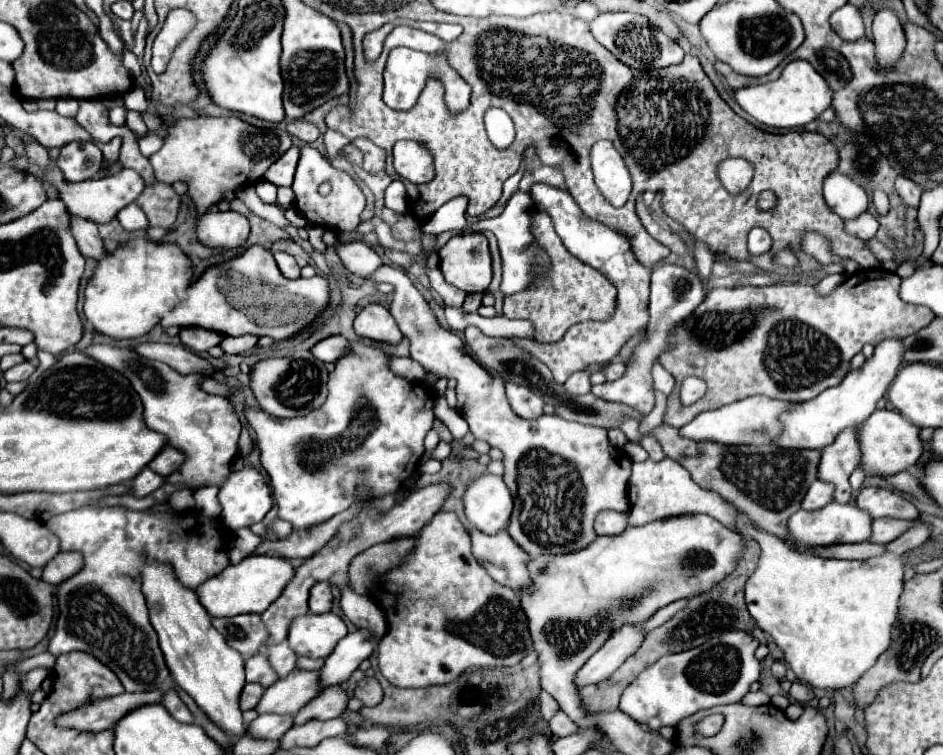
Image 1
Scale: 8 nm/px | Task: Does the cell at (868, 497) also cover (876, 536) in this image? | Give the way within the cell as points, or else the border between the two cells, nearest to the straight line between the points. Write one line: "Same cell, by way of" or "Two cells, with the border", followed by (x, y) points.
Two cells, with the border (872, 519), (889, 517), (913, 521)

